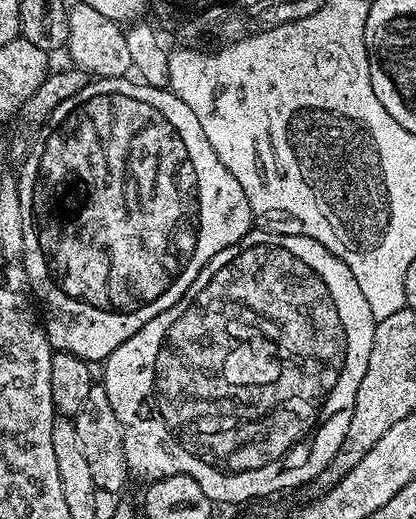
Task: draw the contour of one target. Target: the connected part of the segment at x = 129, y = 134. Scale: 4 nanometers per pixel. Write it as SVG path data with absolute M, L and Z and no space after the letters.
M132 77L97 78L87 83L78 93L74 93L74 97L66 97L66 101L62 101L62 105L54 109L40 134L32 140L22 163L24 168L18 171L24 242L22 268L28 274L29 285L36 290L35 298L40 298L56 314L46 319L48 340L53 352L65 351L80 359L87 359L92 365L107 359L110 353L114 353L114 349L118 349L118 345L122 345L122 341L134 337L134 333L138 333L138 329L142 329L146 321L170 309L170 305L184 296L194 277L202 273L204 266L217 253L234 245L254 227L250 201L246 201L242 185L238 185L234 173L230 173L230 169L226 169L226 165L218 161L218 153L214 153L210 141L206 141L206 133L202 133L202 125L198 125L198 117L194 117L190 105L186 105L186 101L179 99L171 89L151 87L150 84Z

